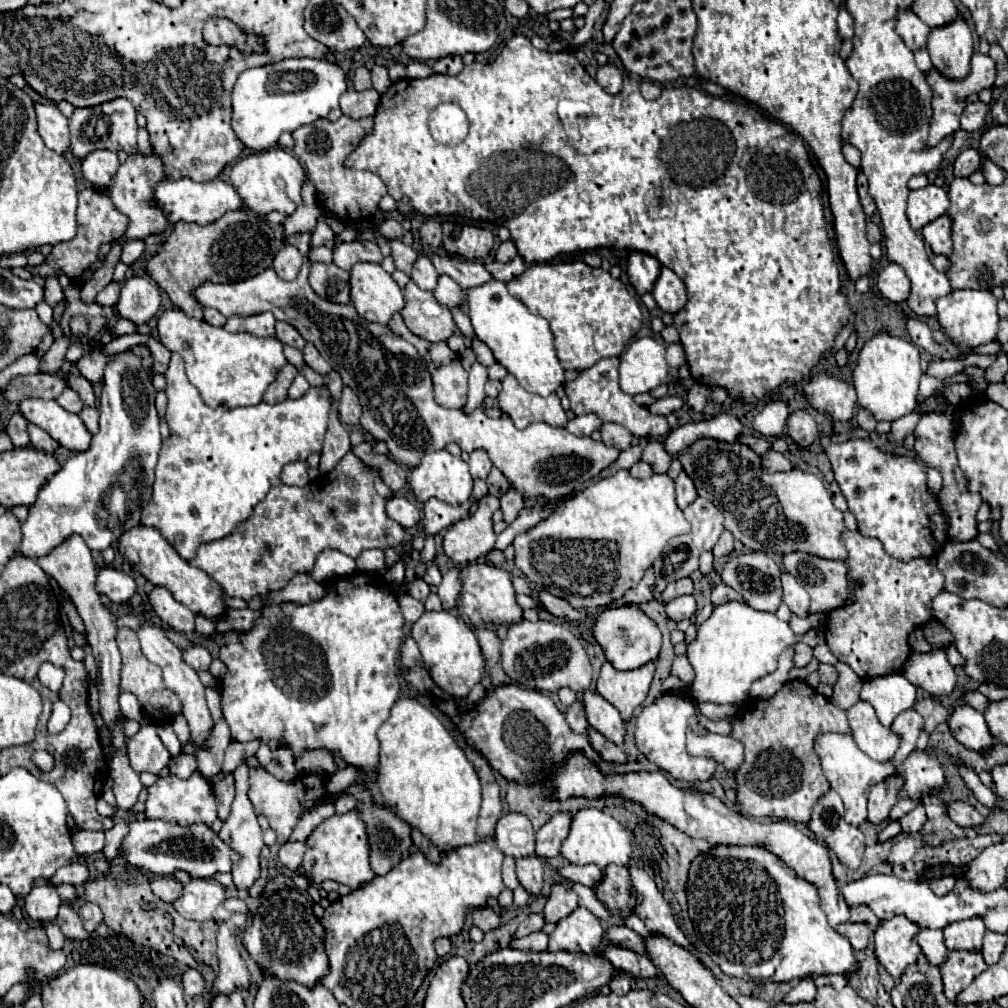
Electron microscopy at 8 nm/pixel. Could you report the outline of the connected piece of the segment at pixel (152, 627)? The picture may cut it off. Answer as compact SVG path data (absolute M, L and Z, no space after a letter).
M143 622L137 630L137 636L139 636L139 642L141 642L143 654L163 670L163 680L167 682L167 688L173 690L179 696L179 700L183 702L183 716L187 718L189 728L191 728L191 742L201 744L211 734L211 726L213 726L211 716L209 716L209 708L205 704L203 682L199 680L197 672L187 662L183 662L179 648L165 636L163 626L159 622Z

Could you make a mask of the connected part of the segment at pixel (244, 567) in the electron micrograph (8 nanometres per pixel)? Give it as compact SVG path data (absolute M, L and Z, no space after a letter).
M347 452L343 460L333 468L333 472L321 476L323 480L319 478L317 484L311 482L305 488L287 486L287 484L275 486L269 490L265 500L255 506L255 512L245 524L241 524L233 534L221 540L201 544L197 548L195 558L189 560L189 564L201 568L207 576L211 576L221 586L223 594L231 598L243 598L245 602L249 602L255 596L263 596L273 590L285 588L287 582L293 578L293 574L297 572L311 572L317 554L325 548L335 548L355 558L365 548L385 550L397 546L403 540L405 530L399 524L395 524L391 518L387 518L385 498L379 496L373 488L375 476L379 476L375 468L365 470L363 462L353 452Z

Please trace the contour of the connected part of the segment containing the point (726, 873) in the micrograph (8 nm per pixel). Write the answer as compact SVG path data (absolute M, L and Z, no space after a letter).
M715 846L711 854L699 854L689 868L687 900L699 950L709 954L727 976L753 982L767 982L767 978L773 982L791 982L821 974L849 976L855 972L855 950L845 936L829 926L819 906L817 888L761 846Z

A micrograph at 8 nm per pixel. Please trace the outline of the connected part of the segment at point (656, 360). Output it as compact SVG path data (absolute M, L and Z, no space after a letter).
M639 338L627 346L619 364L619 386L623 392L635 396L651 392L669 380L669 366L665 362L665 344L653 338Z

